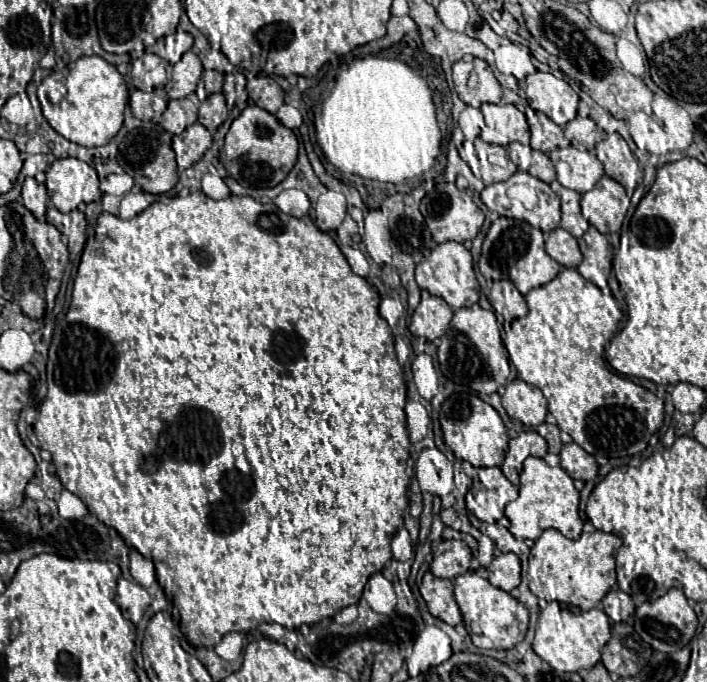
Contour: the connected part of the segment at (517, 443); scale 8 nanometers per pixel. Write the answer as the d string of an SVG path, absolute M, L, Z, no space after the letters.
M525 431L509 441L509 451L505 455L505 461L501 465L503 475L513 483L519 485L519 473L521 465L527 457L545 457L547 455L547 443L537 431Z

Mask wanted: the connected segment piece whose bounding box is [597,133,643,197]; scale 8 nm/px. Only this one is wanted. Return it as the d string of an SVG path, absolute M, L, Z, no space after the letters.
M613 133L597 143L597 159L603 163L605 175L621 183L631 197L643 177L643 171L639 169L637 157L631 153L625 139L619 133Z

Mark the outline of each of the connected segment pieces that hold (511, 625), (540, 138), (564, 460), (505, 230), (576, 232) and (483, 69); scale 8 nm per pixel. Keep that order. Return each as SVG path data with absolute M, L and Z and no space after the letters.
M473 571L455 577L455 601L461 609L465 627L473 639L473 645L481 649L511 649L525 639L529 613L523 603L511 597L507 591L493 587L487 579Z
M531 107L525 109L525 117L529 121L529 129L531 129L531 147L543 153L549 153L551 149L569 145L569 141L563 135L563 129L559 125L555 125L547 115L533 111Z
M577 443L563 445L559 457L561 457L561 467L573 479L593 481L597 477L597 463L595 463L595 459L585 449L581 449Z
M499 217L491 225L491 229L483 241L483 253L479 259L479 269L483 275L487 275L487 271L491 271L491 269L501 271L501 275L505 275L509 281L513 281L515 287L525 295L531 289L541 287L541 285L549 283L551 279L555 279L561 271L561 265L545 253L543 235L539 229L533 229L529 223L519 221L519 219Z
M561 187L557 191L557 195L561 199L561 227L565 231L569 231L575 239L581 239L589 227L589 223L581 215L581 207L579 207L581 195L577 191L571 191L565 187Z
M465 57L453 65L453 83L465 105L481 107L481 103L501 103L501 85L487 61Z

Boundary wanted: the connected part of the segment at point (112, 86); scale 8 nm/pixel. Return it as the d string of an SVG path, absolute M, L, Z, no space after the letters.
M99 55L79 57L61 71L53 71L37 89L47 123L67 141L83 147L107 145L123 125L123 111L129 101L123 75Z

